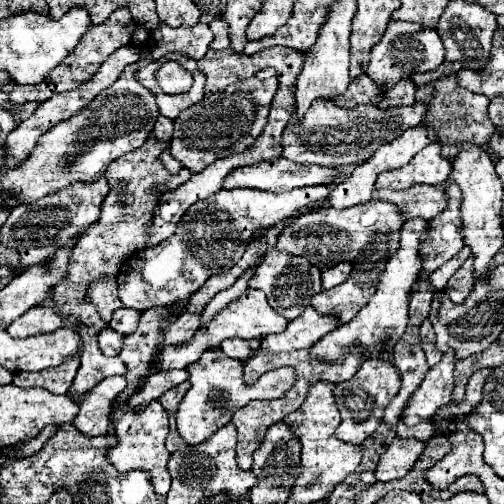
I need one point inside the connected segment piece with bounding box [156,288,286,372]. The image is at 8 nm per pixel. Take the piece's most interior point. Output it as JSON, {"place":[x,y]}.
{"place":[249,316]}

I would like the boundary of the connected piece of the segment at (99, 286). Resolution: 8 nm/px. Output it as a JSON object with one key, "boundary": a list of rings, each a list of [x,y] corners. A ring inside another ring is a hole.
{"boundary":[[[98,280],[92,282],[90,288],[90,302],[98,308],[100,316],[108,322],[114,314],[114,310],[118,310],[122,306],[120,298],[118,298],[118,284],[116,280]]]}

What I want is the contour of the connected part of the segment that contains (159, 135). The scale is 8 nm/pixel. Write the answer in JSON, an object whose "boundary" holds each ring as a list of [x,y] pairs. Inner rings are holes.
{"boundary":[[[160,116],[158,122],[156,122],[156,126],[154,126],[154,130],[152,130],[152,136],[156,140],[168,144],[172,140],[172,132],[174,132],[174,122],[168,120],[166,116]]]}

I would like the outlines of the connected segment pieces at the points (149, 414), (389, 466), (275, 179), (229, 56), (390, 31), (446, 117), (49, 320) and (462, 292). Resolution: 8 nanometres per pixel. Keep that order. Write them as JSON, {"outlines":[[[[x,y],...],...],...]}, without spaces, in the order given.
{"outlines":[[[[150,402],[140,412],[134,412],[128,404],[124,404],[120,410],[112,412],[110,420],[114,424],[116,438],[118,438],[118,444],[108,450],[110,464],[114,464],[118,472],[128,472],[128,470],[150,472],[154,492],[158,496],[166,496],[170,490],[170,482],[172,482],[170,472],[168,472],[170,452],[164,446],[166,436],[168,436],[168,412],[160,406],[160,402]]],[[[396,436],[396,440],[392,440],[392,444],[386,448],[384,456],[380,456],[380,464],[376,466],[376,480],[390,482],[396,478],[404,478],[422,454],[424,446],[426,444],[420,440]]],[[[276,158],[260,164],[242,166],[224,178],[224,188],[256,188],[266,192],[286,192],[304,186],[330,184],[338,174],[334,168],[318,168],[312,164],[292,164],[290,160]]],[[[210,48],[204,60],[198,62],[198,70],[206,76],[206,96],[222,92],[226,86],[234,84],[236,80],[256,76],[262,68],[268,66],[256,66],[252,64],[250,56],[232,52],[232,48],[226,50]]],[[[390,22],[382,40],[372,48],[370,64],[366,74],[374,80],[374,84],[386,92],[396,82],[410,78],[414,72],[428,72],[438,68],[444,62],[444,44],[434,28],[424,28],[416,22]]],[[[456,74],[440,80],[440,82],[420,86],[418,94],[416,94],[416,102],[428,104],[428,116],[424,118],[424,122],[428,122],[428,126],[434,128],[434,132],[440,136],[440,142],[444,142],[444,144],[472,142],[476,146],[482,146],[490,140],[490,136],[494,132],[494,124],[488,118],[490,100],[486,96],[460,88],[456,82]]],[[[36,306],[30,308],[24,316],[20,316],[16,322],[12,322],[6,330],[12,336],[36,336],[36,334],[50,334],[56,332],[58,328],[62,328],[64,322],[62,318],[48,306]]],[[[473,256],[469,257],[464,262],[464,266],[458,270],[458,274],[448,282],[446,294],[450,296],[452,302],[458,302],[458,304],[464,302],[472,290],[475,283],[473,262]]]]}

